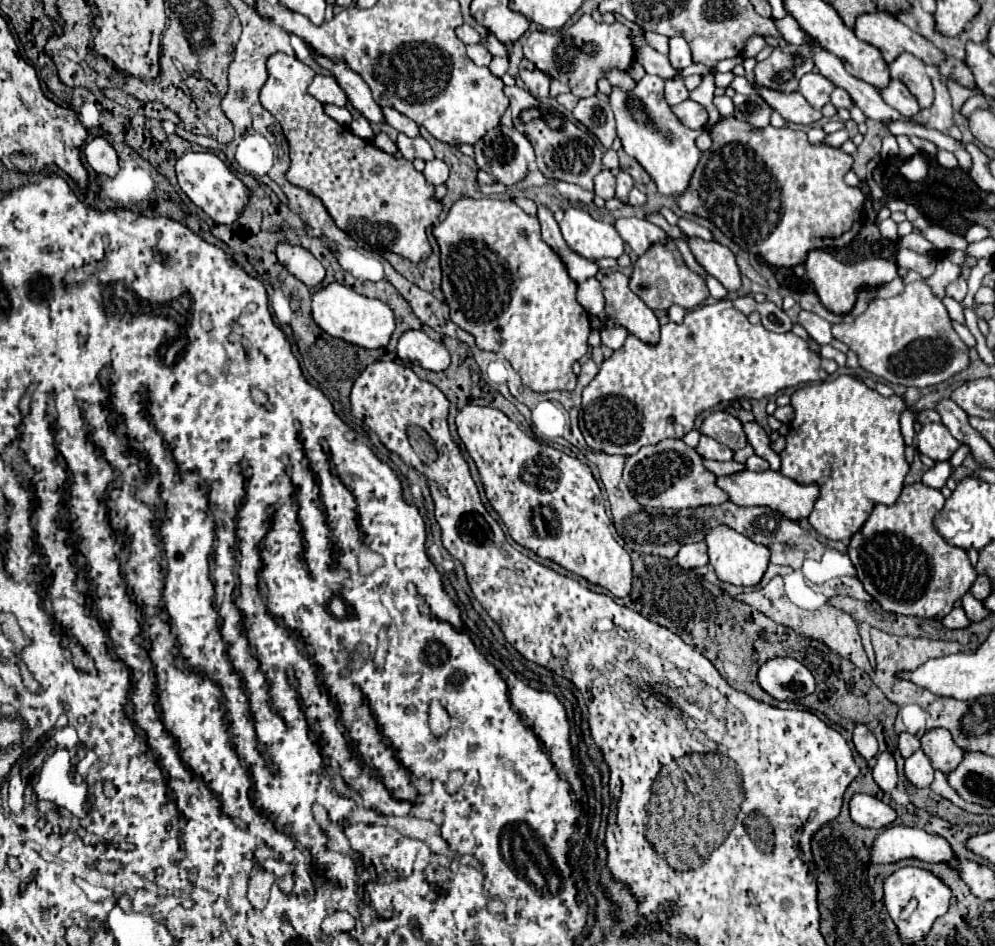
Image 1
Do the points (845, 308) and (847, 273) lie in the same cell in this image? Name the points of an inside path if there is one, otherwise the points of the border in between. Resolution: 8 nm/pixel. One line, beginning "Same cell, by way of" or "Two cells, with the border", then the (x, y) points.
Same cell, by way of (841, 290)

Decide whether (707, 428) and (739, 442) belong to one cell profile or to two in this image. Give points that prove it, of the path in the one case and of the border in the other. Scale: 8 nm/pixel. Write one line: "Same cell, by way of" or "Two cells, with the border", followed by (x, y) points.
Same cell, by way of (723, 433)

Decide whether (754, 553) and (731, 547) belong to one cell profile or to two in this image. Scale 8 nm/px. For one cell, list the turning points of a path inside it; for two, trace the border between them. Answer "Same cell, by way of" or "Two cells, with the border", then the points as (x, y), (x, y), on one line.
Same cell, by way of (742, 553)

